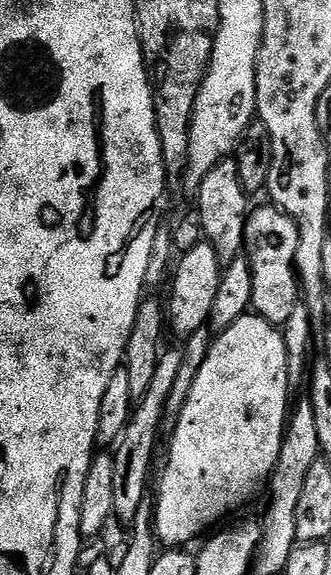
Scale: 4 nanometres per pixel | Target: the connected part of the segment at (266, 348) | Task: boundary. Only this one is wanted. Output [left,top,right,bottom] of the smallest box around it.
[155,314,291,549]

